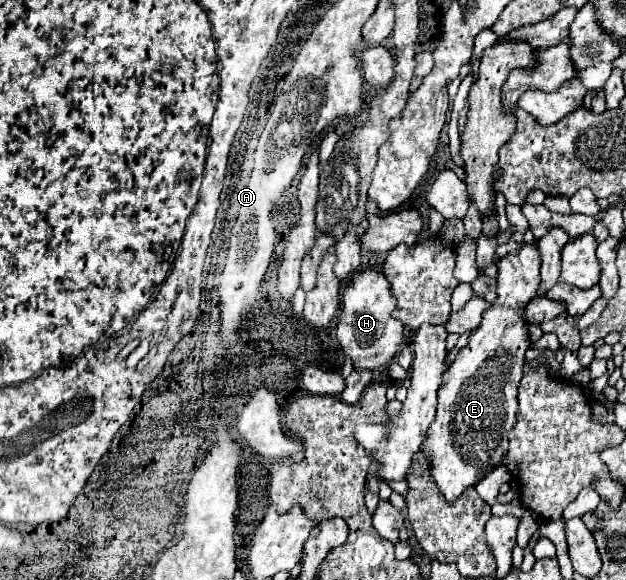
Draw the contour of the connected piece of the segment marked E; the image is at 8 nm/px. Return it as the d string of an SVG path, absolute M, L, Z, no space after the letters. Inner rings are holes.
M522 244L518 254L508 254L498 262L498 298L492 306L482 314L482 324L478 330L470 334L468 346L464 346L452 366L444 372L444 384L438 390L438 408L436 418L430 424L430 432L426 444L422 446L428 462L430 474L438 488L442 490L448 502L456 502L460 494L476 486L494 466L494 462L502 462L508 452L508 432L514 428L518 418L518 400L516 390L524 376L522 368L526 362L526 350L530 348L528 338L528 322L522 318L526 304L536 296L540 286L540 252L536 244Z

